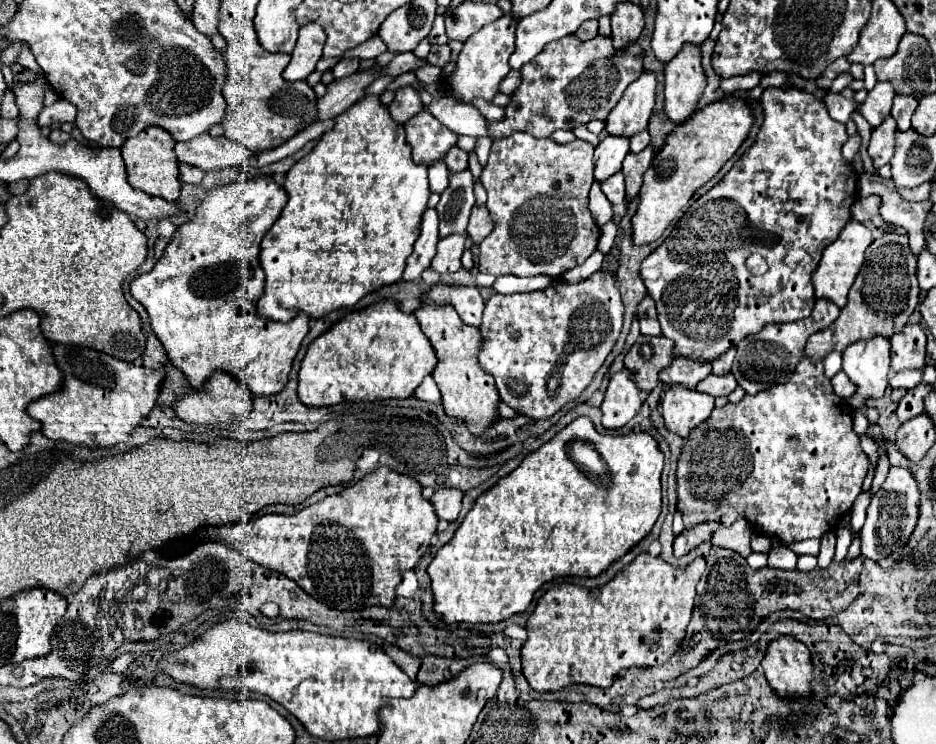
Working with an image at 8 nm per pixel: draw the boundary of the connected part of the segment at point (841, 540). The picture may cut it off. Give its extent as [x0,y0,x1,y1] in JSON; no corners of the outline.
[833,526,851,562]

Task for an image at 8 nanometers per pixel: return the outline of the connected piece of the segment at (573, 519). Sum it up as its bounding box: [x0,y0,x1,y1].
[427,418,663,624]

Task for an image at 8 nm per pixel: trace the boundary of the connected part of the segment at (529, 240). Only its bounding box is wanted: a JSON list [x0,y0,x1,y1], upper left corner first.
[479,132,601,276]

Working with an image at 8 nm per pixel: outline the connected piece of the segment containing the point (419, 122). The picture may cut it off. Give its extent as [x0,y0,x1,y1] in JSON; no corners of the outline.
[405,110,459,166]

